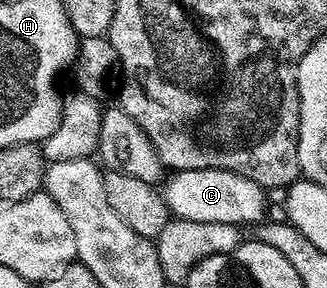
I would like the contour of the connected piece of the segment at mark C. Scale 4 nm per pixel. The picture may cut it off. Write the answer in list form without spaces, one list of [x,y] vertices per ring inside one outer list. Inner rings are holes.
[[[180,169],[171,172],[161,186],[160,196],[166,202],[166,208],[180,221],[245,227],[253,226],[267,216],[267,190],[252,179],[227,169]]]

